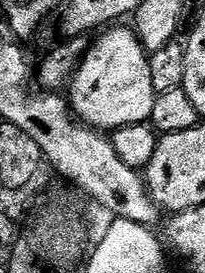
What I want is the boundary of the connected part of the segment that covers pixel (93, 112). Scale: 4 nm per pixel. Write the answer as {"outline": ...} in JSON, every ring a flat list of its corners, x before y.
{"outline":[[122,26,103,31,99,40,91,43,68,89,68,103,75,117,99,130,147,123,156,95,146,49,129,27,118,27]]}

